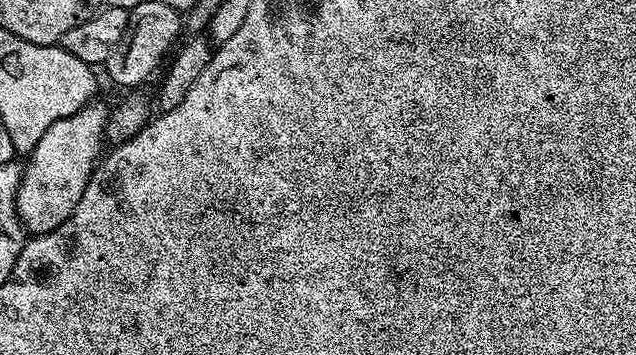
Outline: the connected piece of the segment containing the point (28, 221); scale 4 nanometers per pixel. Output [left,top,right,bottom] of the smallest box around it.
[17,103,110,236]

